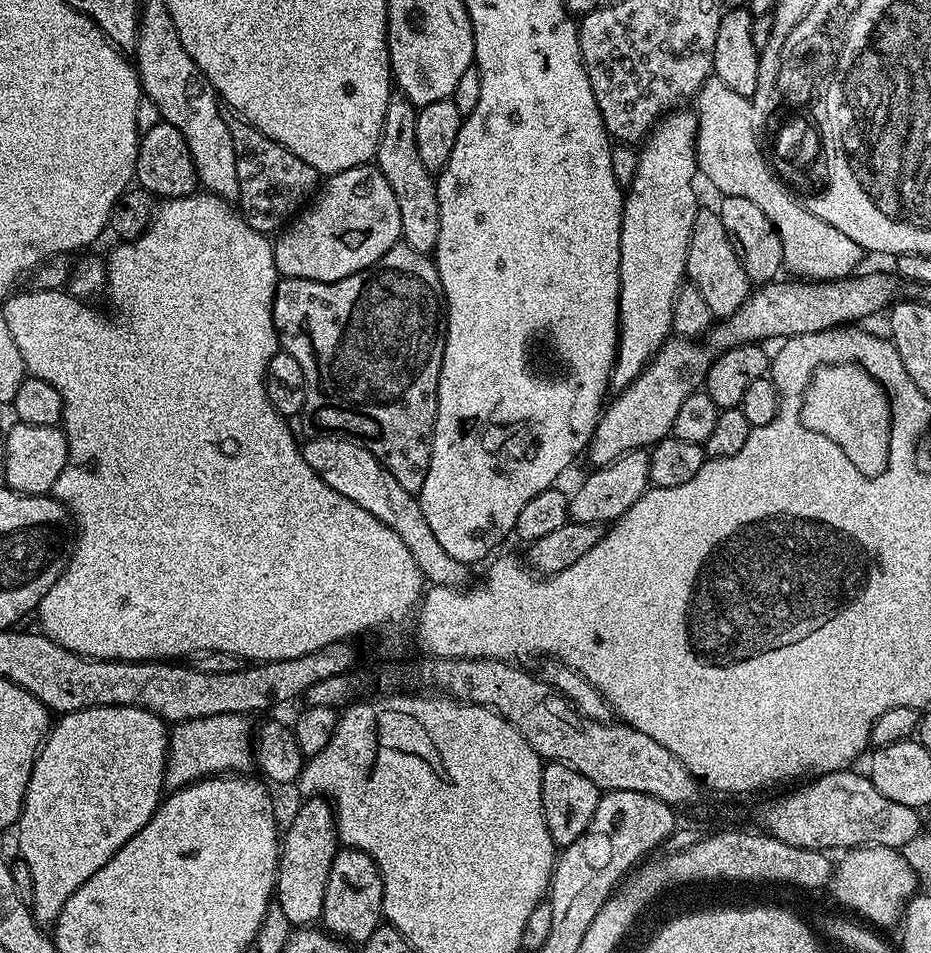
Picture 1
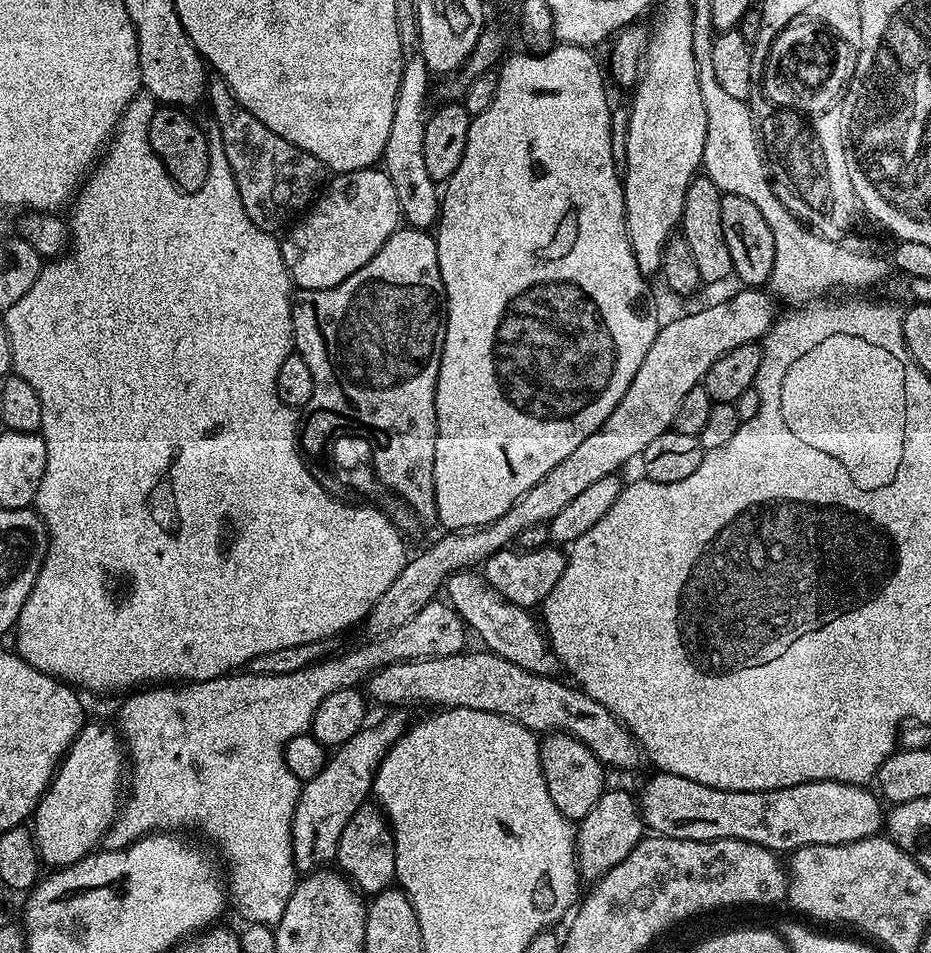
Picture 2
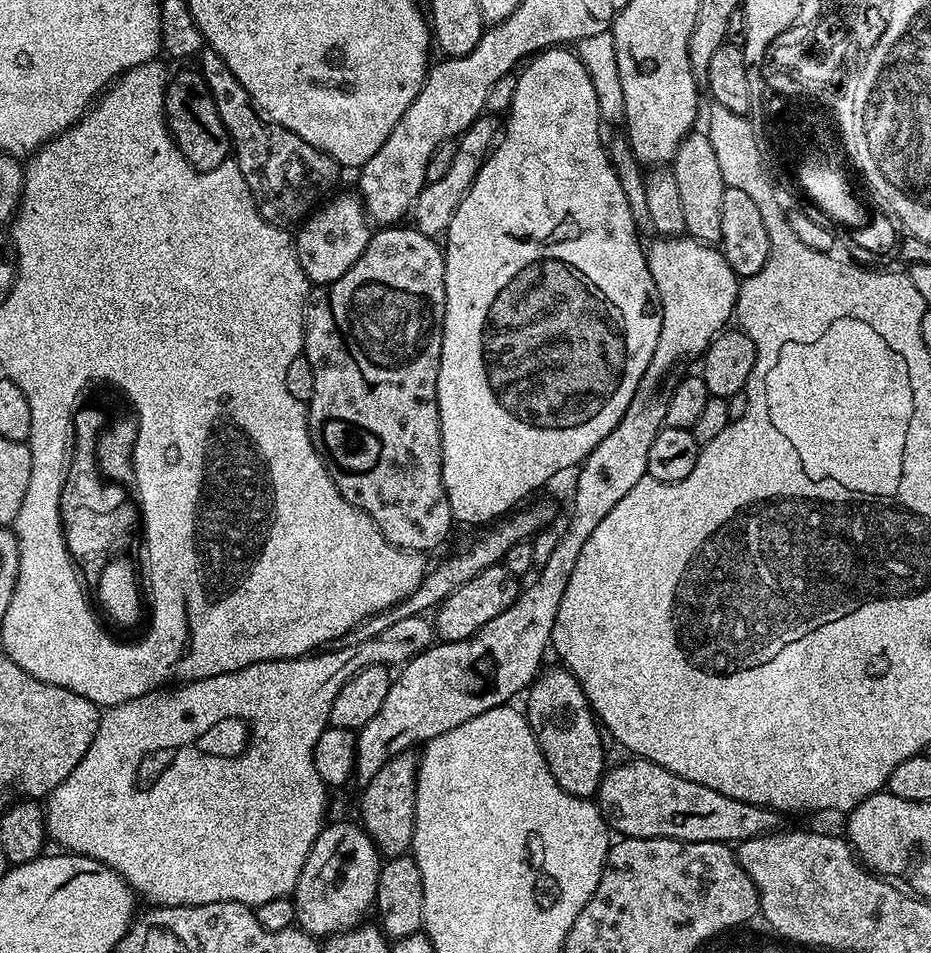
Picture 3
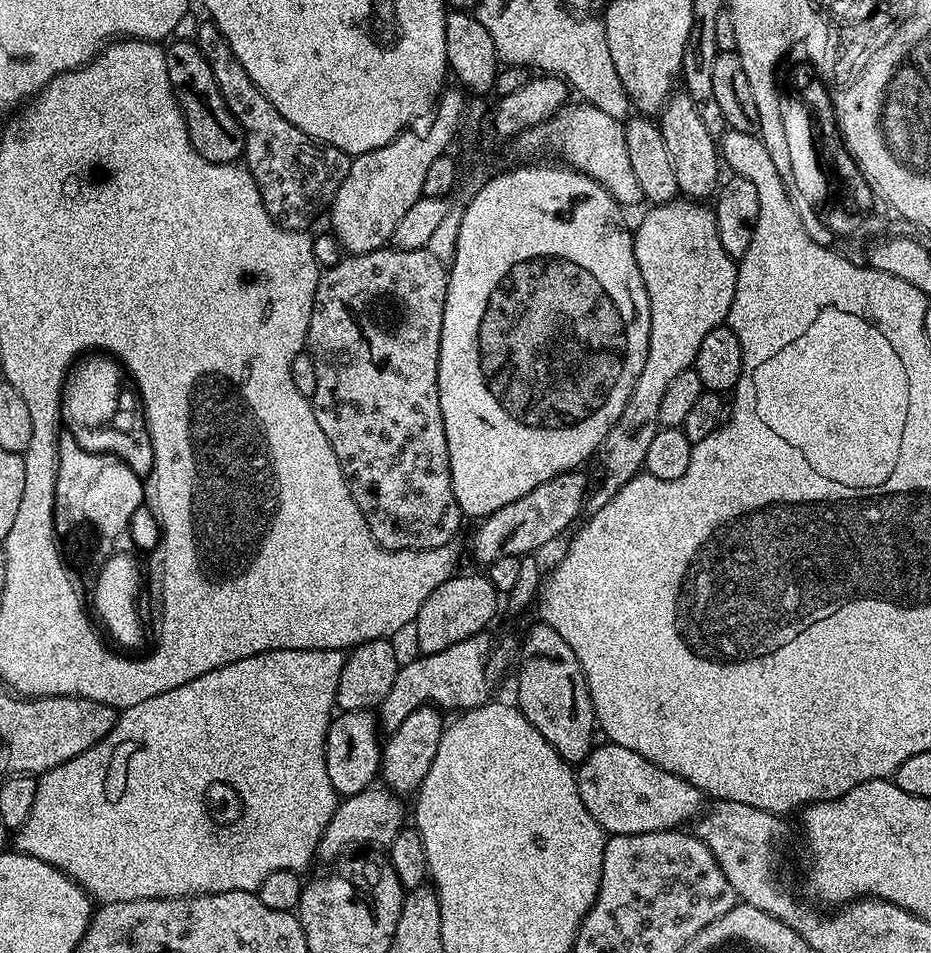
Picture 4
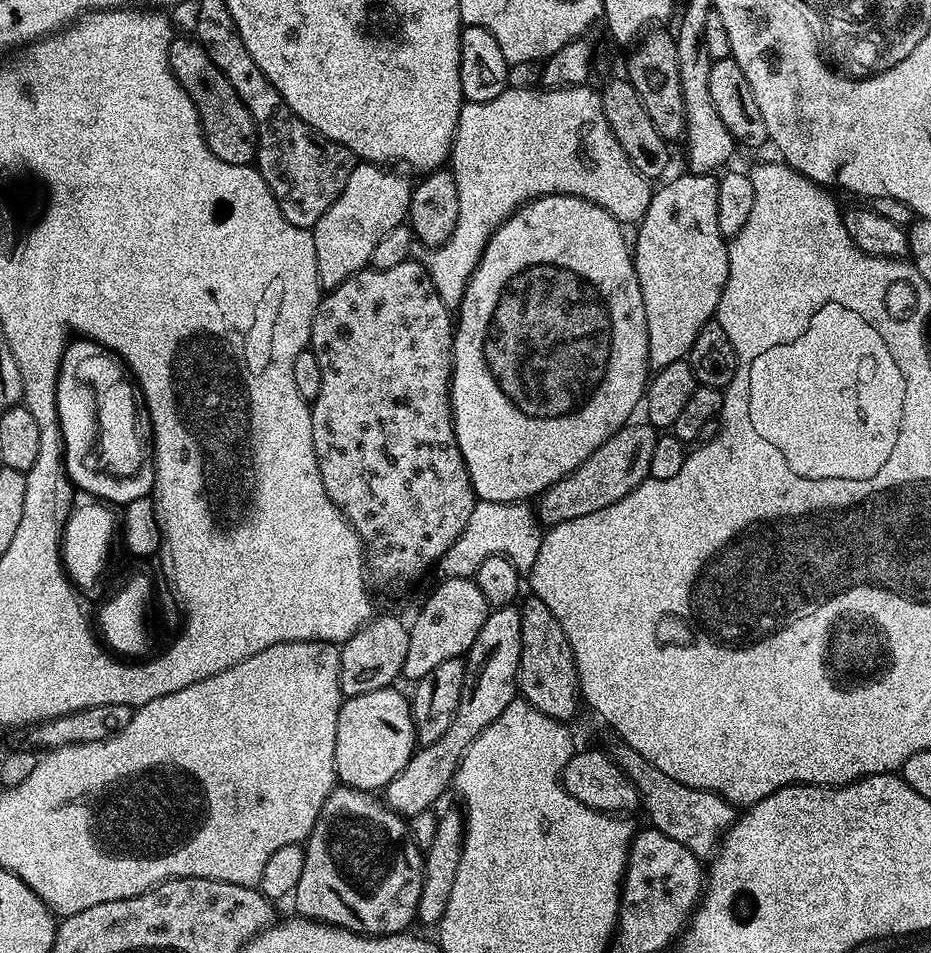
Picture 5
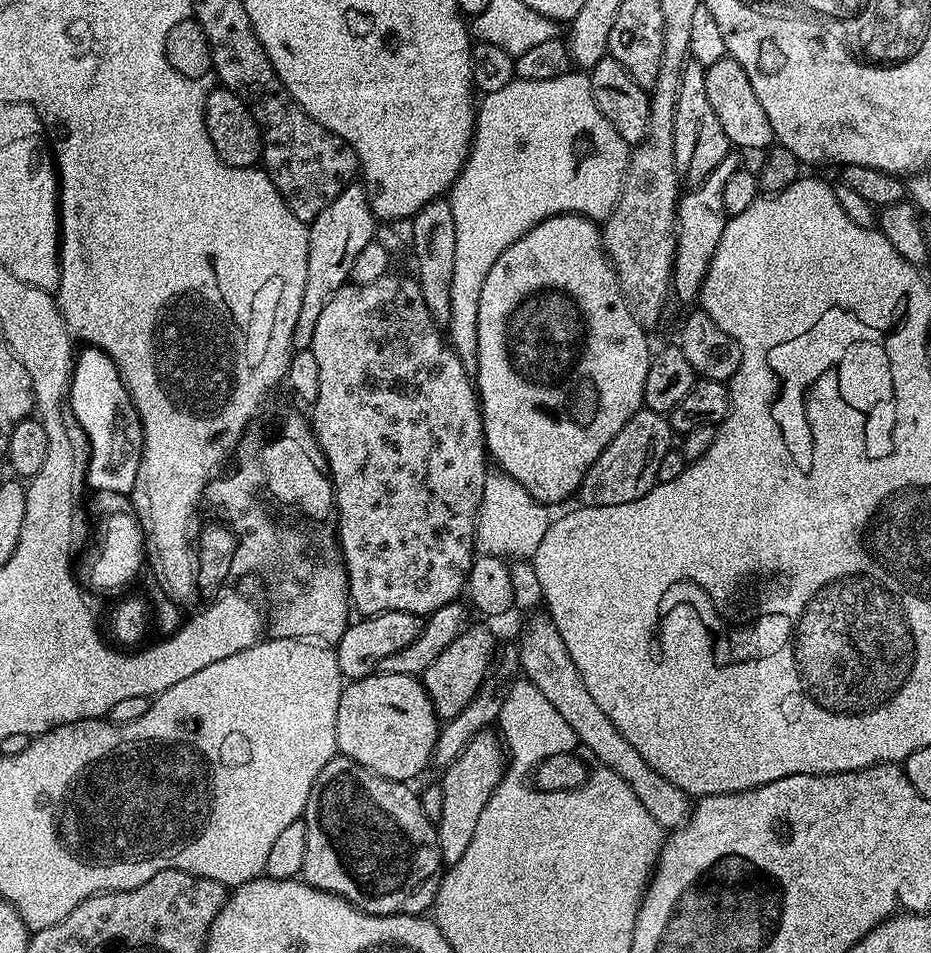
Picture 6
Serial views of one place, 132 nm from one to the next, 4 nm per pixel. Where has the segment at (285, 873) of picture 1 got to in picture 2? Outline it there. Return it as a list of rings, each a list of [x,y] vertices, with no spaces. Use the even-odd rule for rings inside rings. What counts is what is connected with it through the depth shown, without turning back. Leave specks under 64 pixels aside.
[[[403,711],[389,712],[392,713],[382,717],[378,724],[369,723],[361,728],[350,742],[329,755],[314,778],[303,781],[292,819],[292,849],[297,873],[311,873],[335,861],[338,838],[342,838],[346,822],[350,822],[350,818],[354,818],[357,810],[372,796],[372,783],[378,766],[394,742],[406,731],[404,716],[400,713]]]

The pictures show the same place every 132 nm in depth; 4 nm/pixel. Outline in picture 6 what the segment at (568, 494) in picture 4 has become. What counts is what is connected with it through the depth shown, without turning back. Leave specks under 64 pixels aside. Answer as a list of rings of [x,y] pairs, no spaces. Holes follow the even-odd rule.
[[[641,407],[614,434],[614,438],[604,447],[602,454],[586,470],[580,483],[578,500],[583,507],[622,506],[626,502],[634,502],[642,498],[658,482],[658,466],[662,458],[673,447],[674,433],[669,417],[662,412],[651,412],[649,408]]]

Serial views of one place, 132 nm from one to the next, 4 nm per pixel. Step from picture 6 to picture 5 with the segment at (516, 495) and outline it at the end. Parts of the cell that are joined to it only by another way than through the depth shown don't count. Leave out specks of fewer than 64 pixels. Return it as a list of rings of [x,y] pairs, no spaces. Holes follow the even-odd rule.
[[[477,500],[470,514],[470,522],[462,526],[462,534],[458,534],[454,546],[450,546],[443,558],[443,567],[448,567],[447,575],[454,578],[475,577],[478,566],[482,566],[482,562],[486,562],[486,558],[491,556],[504,556],[522,574],[531,573],[538,558],[542,528],[538,523],[537,513],[531,512],[528,507],[524,502],[507,504]]]

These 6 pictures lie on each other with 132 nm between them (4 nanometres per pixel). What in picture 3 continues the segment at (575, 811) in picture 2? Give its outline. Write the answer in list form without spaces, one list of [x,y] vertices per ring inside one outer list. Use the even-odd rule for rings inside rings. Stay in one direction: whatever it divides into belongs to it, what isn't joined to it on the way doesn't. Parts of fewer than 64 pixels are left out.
[[[557,666],[557,668],[545,667],[541,671],[540,675],[528,685],[526,689],[526,697],[528,696],[528,708],[526,707],[526,715],[528,717],[528,725],[530,730],[534,730],[534,738],[538,742],[538,746],[542,750],[542,754],[546,758],[546,766],[550,766],[550,774],[554,774],[554,782],[558,782],[558,786],[562,790],[566,790],[566,794],[574,794],[575,796],[582,796],[585,798],[592,798],[599,793],[600,790],[600,780],[604,777],[606,771],[606,763],[604,764],[604,744],[600,741],[600,732],[602,736],[602,728],[598,723],[593,710],[592,705],[588,703],[586,694],[582,690],[582,686],[577,682],[577,680],[572,677],[571,672],[563,666]]]

